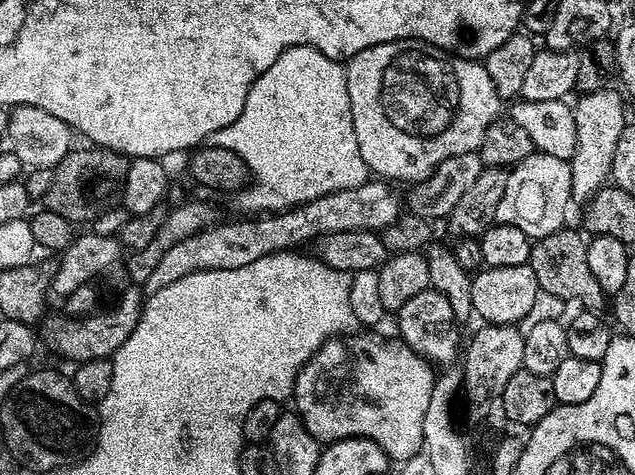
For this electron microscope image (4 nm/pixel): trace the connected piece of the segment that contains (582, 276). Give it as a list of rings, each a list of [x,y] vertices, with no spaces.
[[[566,226],[555,234],[547,234],[543,238],[533,240],[528,264],[532,270],[535,270],[540,291],[554,295],[564,302],[574,300],[575,303],[581,304],[577,306],[597,310],[604,300],[606,303],[607,294],[591,275],[591,266],[587,266],[587,240],[580,231],[577,233],[577,230],[576,227]]]

